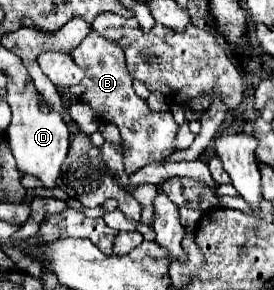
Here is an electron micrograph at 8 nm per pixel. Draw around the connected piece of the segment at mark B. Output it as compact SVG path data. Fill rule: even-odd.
M94 29L88 33L88 37L72 51L72 59L78 67L84 69L84 79L82 83L68 87L68 91L64 91L60 97L62 101L70 99L72 101L80 101L80 103L88 103L92 107L92 111L108 123L114 123L120 133L122 133L122 141L124 141L124 171L128 175L136 173L138 169L142 169L148 163L160 161L162 157L172 153L172 139L176 137L178 125L172 117L172 113L152 113L146 105L144 99L140 99L134 89L132 89L132 77L126 69L126 61L124 61L124 51L122 47L118 47L118 43L110 43L108 39L104 39L102 35L98 35Z

